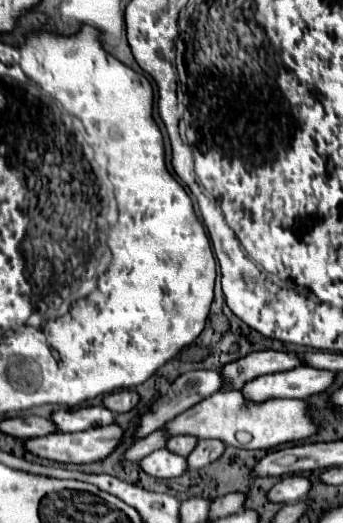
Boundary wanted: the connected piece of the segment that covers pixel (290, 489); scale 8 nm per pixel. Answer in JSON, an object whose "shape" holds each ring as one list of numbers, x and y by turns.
{"shape":[[289,475,269,489,267,501,269,503,297,503,307,497,309,489,311,489,311,481,307,477]]}

